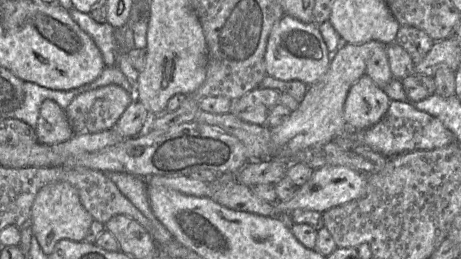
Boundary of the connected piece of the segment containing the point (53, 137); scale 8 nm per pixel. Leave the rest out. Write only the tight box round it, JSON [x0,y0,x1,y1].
[34,99,74,145]

